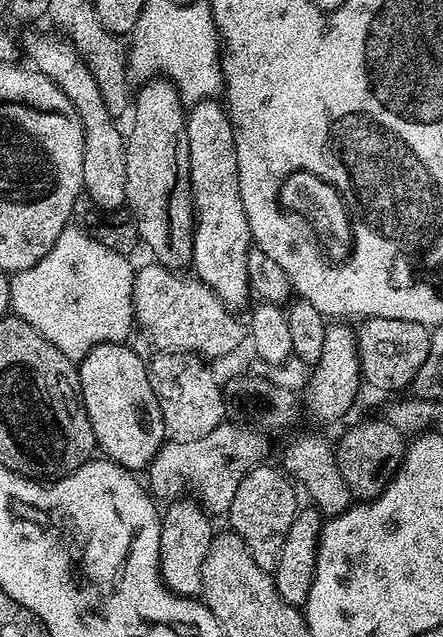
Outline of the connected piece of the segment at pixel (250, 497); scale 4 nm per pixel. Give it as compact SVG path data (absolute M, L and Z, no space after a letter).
M261 463L250 473L246 473L243 483L239 483L235 491L235 499L231 499L231 507L227 514L228 528L243 539L255 563L270 571L277 568L283 539L287 539L287 531L291 531L291 523L299 512L298 490L294 482L280 468L277 469L272 469L269 463Z

